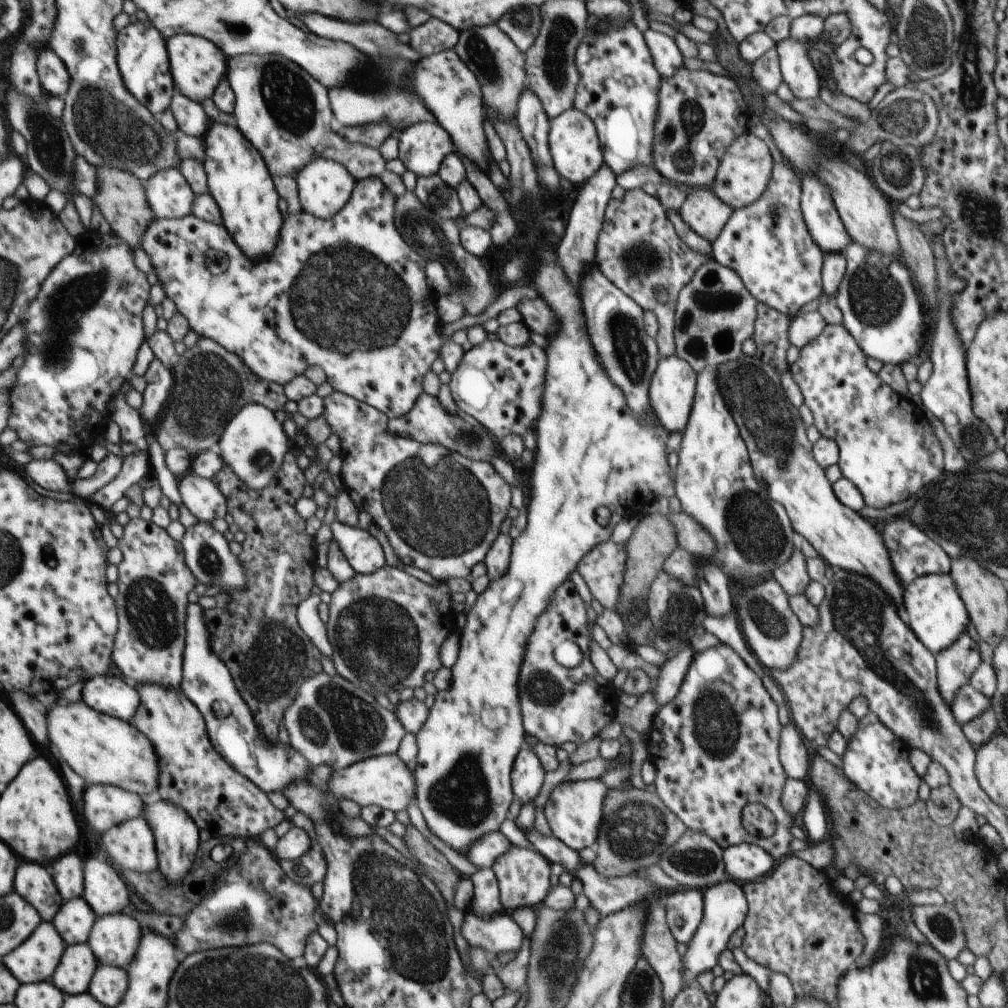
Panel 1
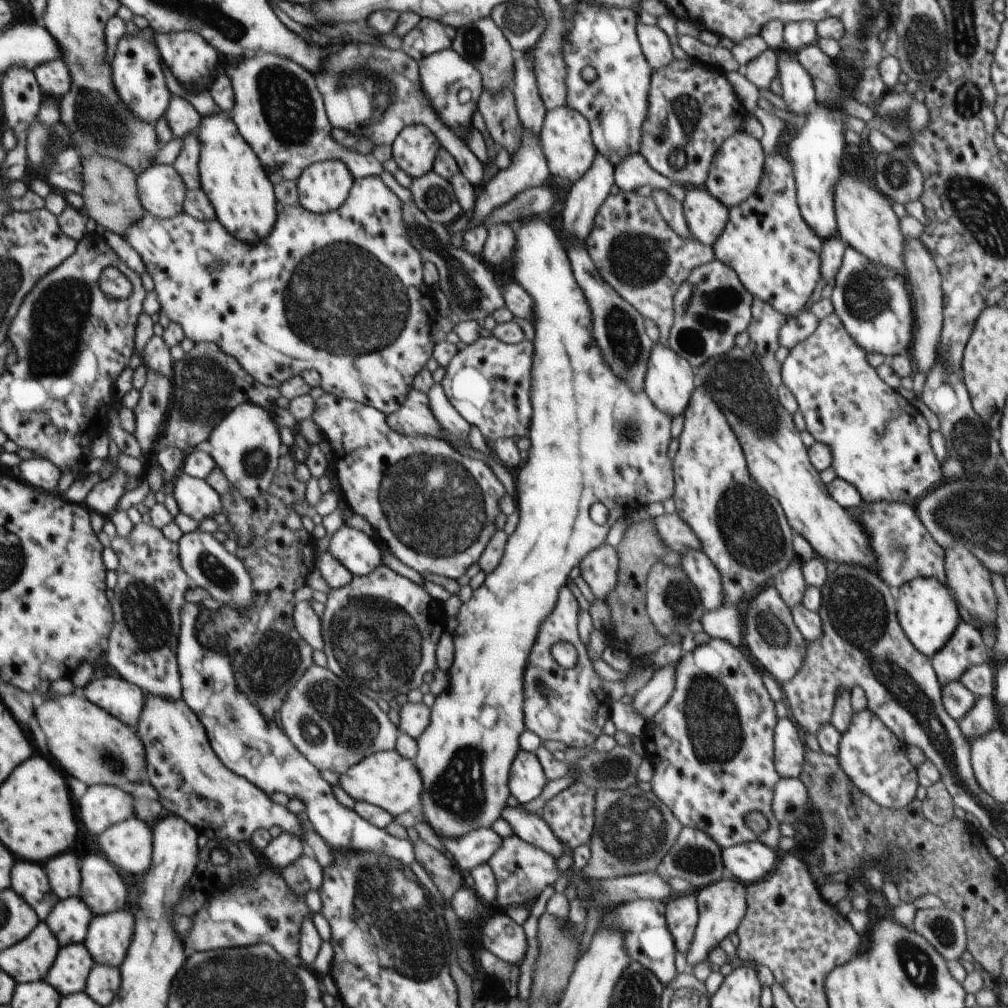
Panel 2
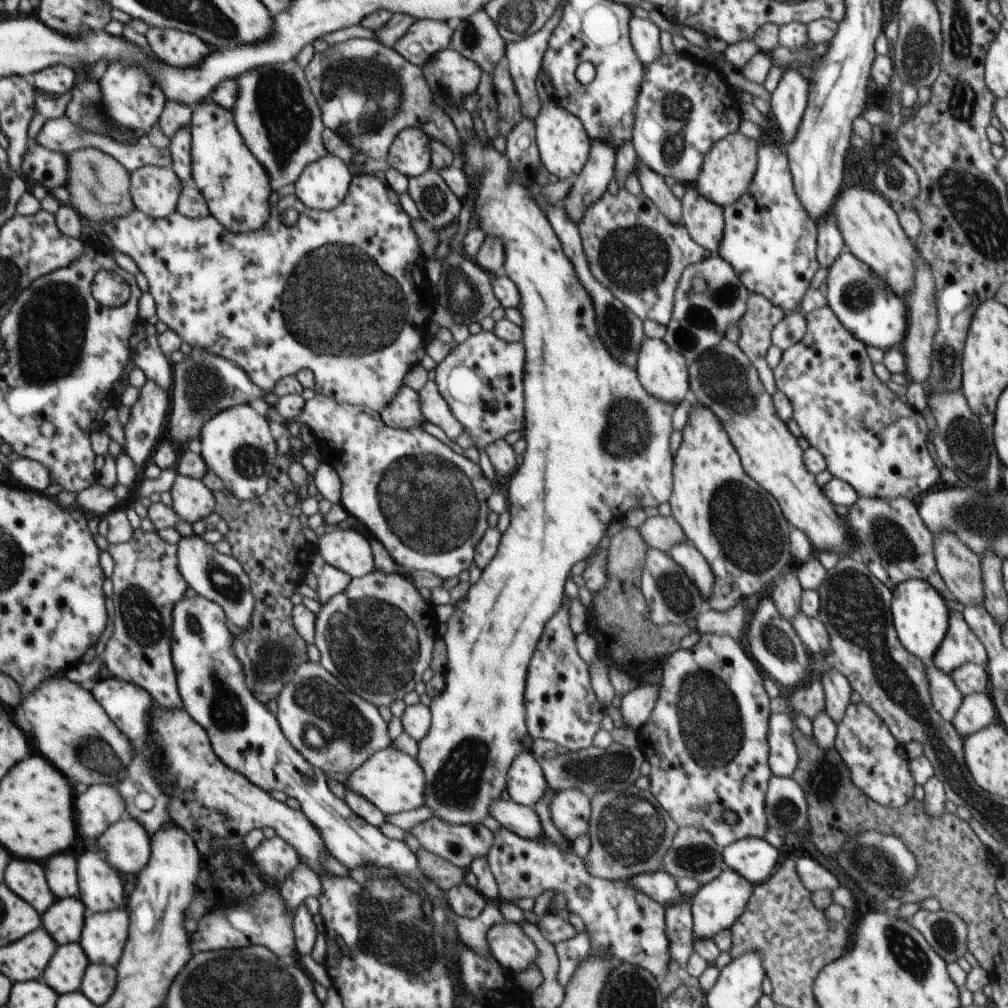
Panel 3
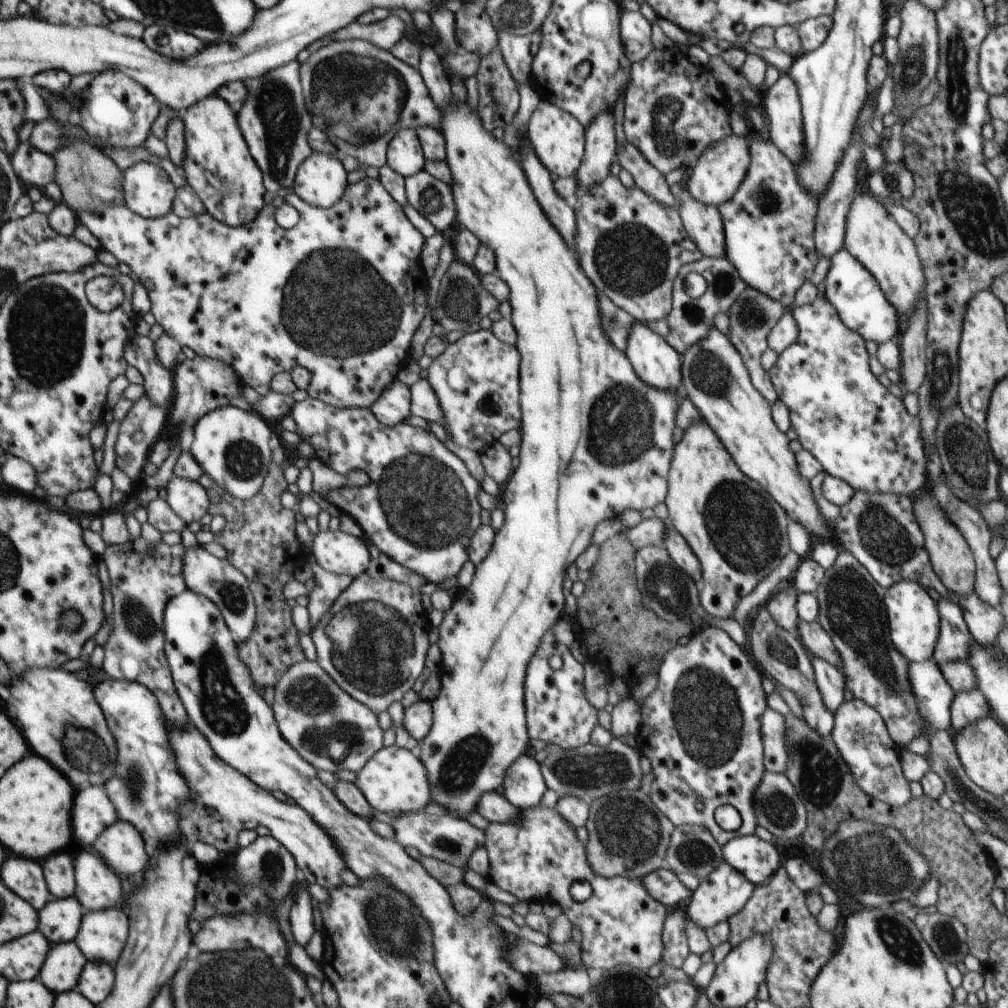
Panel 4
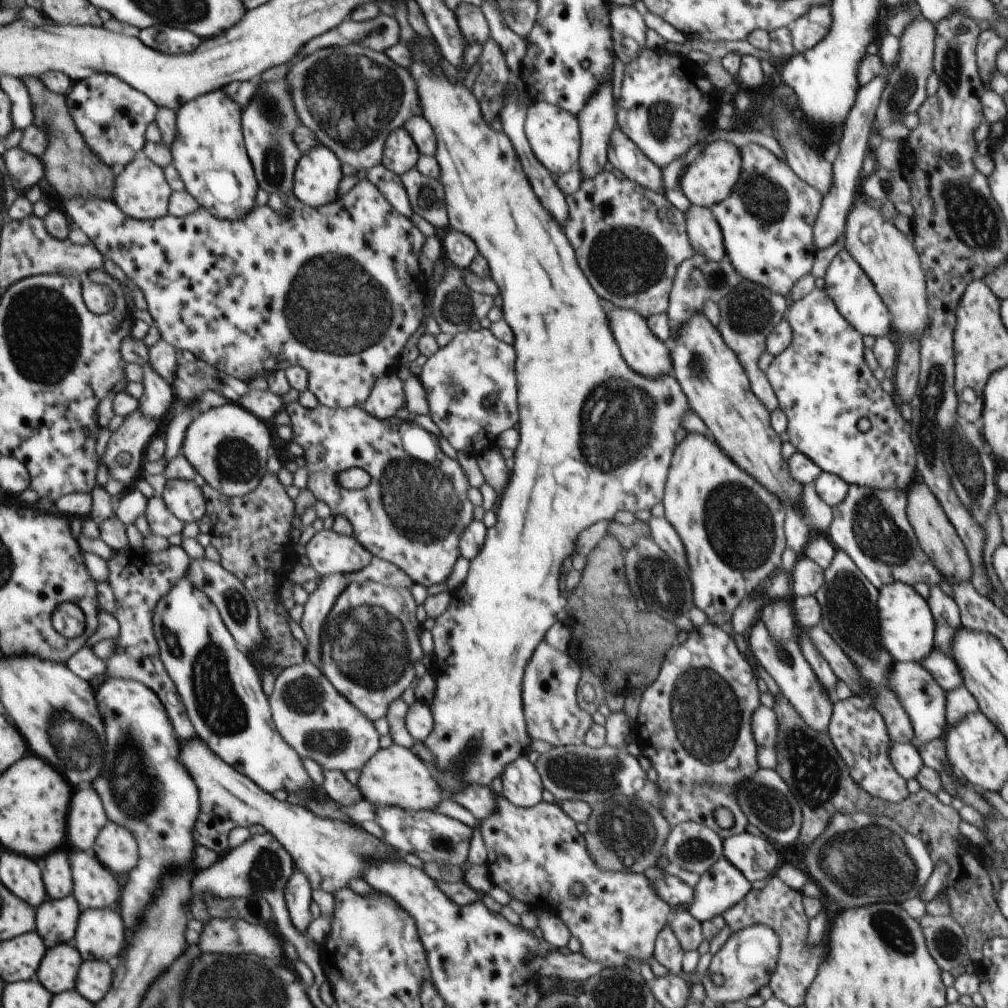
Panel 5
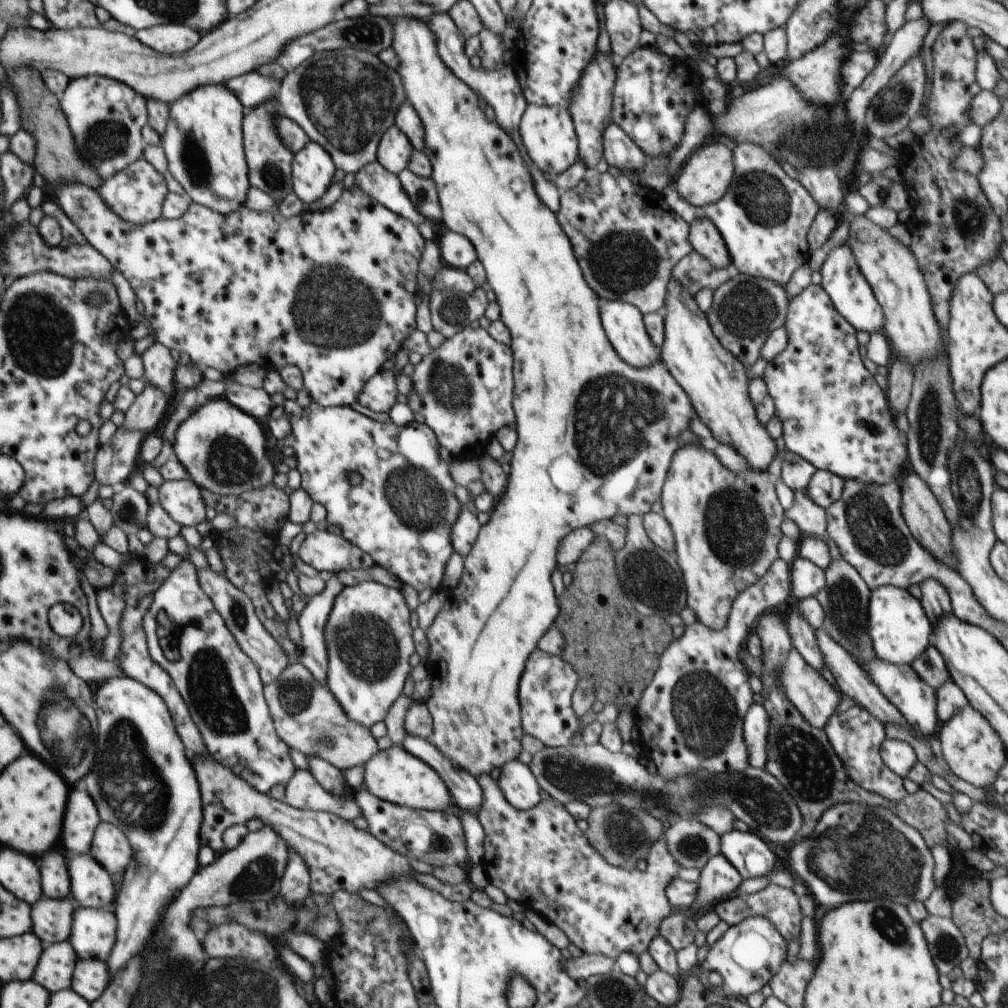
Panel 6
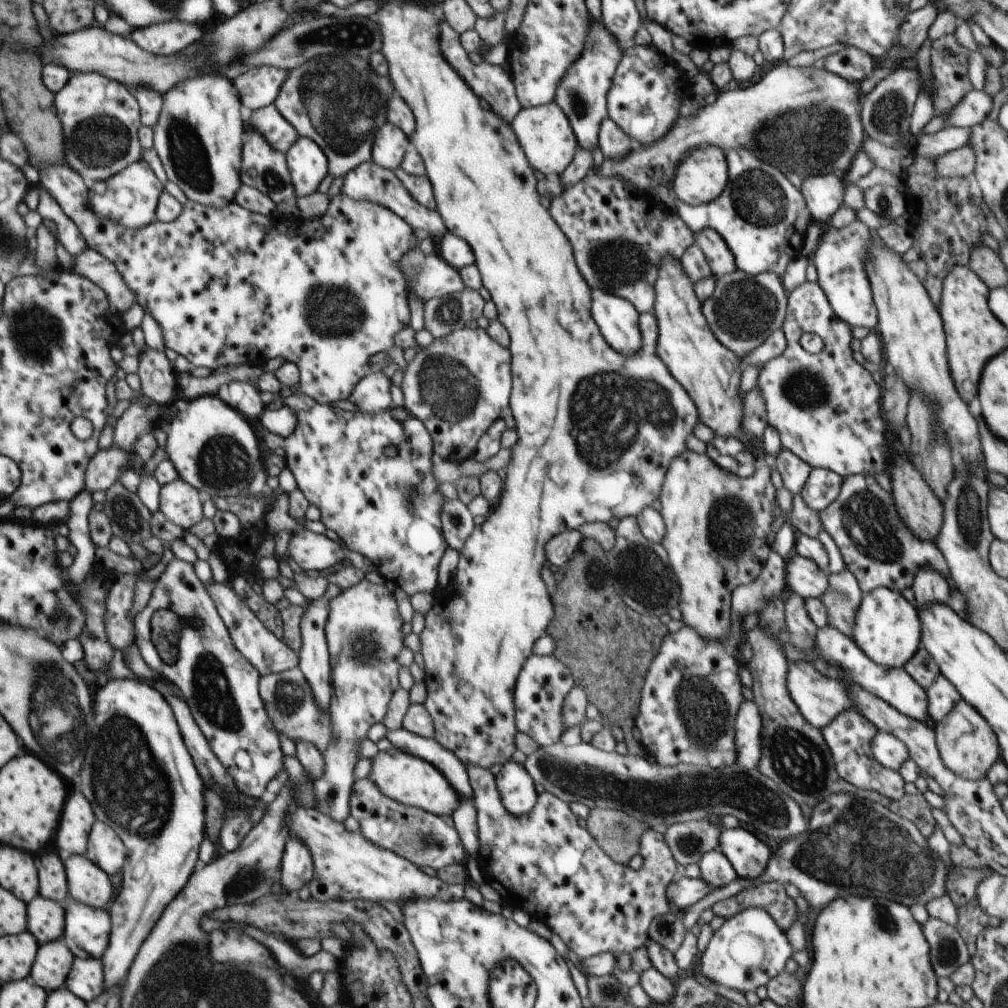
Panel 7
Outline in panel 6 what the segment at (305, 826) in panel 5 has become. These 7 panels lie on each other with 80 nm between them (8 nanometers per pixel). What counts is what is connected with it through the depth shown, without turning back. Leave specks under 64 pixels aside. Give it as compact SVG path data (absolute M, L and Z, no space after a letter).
M212 755L194 756L194 764L198 764L198 776L202 776L202 800L206 800L206 828L202 828L202 844L210 846L214 852L224 852L222 834L228 826L246 824L248 820L258 818L278 833L289 846L290 852L301 855L305 860L310 871L312 894L332 896L336 891L359 894L363 888L377 890L380 883L406 875L439 892L446 900L461 903L470 900L472 896L473 890L468 882L451 885L443 883L432 874L416 872L406 856L336 814L294 808L285 801L268 798L266 793L251 787L251 784L220 764Z

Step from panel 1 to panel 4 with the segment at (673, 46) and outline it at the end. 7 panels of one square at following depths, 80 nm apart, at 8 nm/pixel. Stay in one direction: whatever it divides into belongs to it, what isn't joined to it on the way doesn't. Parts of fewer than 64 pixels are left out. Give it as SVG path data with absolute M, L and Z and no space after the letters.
M622 9L621 41L632 63L643 61L654 50L652 24L639 12Z

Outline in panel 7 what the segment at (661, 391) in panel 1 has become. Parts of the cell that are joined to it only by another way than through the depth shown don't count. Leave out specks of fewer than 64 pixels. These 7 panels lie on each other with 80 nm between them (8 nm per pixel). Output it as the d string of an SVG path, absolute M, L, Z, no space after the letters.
M592 289L591 315L606 342L624 356L633 357L643 348L639 312L622 297Z

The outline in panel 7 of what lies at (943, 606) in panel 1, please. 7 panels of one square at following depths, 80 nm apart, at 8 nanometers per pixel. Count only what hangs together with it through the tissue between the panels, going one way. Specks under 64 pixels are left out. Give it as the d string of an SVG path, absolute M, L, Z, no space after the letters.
M880 587L863 594L855 616L852 640L876 664L890 668L904 667L922 646L921 636L922 623L919 610L900 591Z

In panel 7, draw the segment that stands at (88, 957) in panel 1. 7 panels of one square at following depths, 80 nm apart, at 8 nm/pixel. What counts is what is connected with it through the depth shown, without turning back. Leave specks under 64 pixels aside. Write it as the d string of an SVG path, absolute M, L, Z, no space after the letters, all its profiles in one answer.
M64 940L42 945L33 964L30 977L48 992L64 986L73 968L74 952Z

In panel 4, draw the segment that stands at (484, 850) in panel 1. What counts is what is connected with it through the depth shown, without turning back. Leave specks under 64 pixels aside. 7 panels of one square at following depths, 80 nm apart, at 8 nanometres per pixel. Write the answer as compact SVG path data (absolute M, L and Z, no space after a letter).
M422 811L398 813L390 824L396 834L396 840L402 846L414 846L421 855L429 856L451 865L464 868L469 864L472 853L485 844L483 829L472 826L464 819L457 819L450 814L429 815Z

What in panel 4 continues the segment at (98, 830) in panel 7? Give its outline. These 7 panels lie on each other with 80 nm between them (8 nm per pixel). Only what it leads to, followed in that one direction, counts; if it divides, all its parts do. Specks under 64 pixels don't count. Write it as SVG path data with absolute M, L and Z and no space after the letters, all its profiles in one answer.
M116 822L101 832L100 838L92 844L96 852L106 859L106 864L114 872L132 876L144 866L148 866L150 859L142 835L130 822Z

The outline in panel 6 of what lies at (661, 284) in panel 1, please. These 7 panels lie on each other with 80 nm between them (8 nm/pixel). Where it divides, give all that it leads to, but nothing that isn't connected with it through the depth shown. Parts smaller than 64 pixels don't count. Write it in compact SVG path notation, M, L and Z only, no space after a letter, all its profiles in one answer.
M588 173L574 188L560 191L560 208L555 213L570 239L586 282L600 298L626 301L643 314L663 309L673 268L693 251L689 224L665 202L662 193L634 182L627 174Z

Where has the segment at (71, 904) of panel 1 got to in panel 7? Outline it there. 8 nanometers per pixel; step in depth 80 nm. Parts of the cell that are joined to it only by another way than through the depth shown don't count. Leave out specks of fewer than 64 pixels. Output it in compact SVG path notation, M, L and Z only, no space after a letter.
M37 896L28 904L28 931L45 945L63 940L66 932L65 904Z

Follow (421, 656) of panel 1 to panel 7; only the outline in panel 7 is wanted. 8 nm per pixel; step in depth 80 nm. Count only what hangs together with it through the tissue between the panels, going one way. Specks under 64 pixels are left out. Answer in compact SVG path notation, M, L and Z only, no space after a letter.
M364 578L358 584L346 590L341 590L329 602L325 635L331 664L332 690L329 713L333 722L333 742L322 753L325 762L323 775L313 783L317 796L316 809L326 813L334 820L344 822L350 814L349 800L355 783L354 766L359 760L357 756L359 742L366 738L366 732L373 724L383 722L392 695L401 688L398 684L398 670L401 666L396 660L396 656L405 647L402 624L404 624L404 620L398 611L396 597L394 597L394 592L391 591L391 587L386 582L375 584Z

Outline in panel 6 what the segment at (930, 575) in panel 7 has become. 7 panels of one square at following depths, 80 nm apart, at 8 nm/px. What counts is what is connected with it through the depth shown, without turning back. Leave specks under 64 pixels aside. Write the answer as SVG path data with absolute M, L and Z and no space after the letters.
M934 579L925 580L920 584L922 598L919 600L932 624L946 615L953 614L953 608L948 591L940 582Z

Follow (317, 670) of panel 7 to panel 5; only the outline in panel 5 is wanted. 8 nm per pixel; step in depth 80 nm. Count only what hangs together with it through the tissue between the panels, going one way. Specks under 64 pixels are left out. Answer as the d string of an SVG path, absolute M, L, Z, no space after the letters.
M338 573L319 577L318 582L316 590L309 594L303 606L300 625L308 638L306 659L321 670L321 634L325 620L334 608L336 599L350 582L343 574Z

